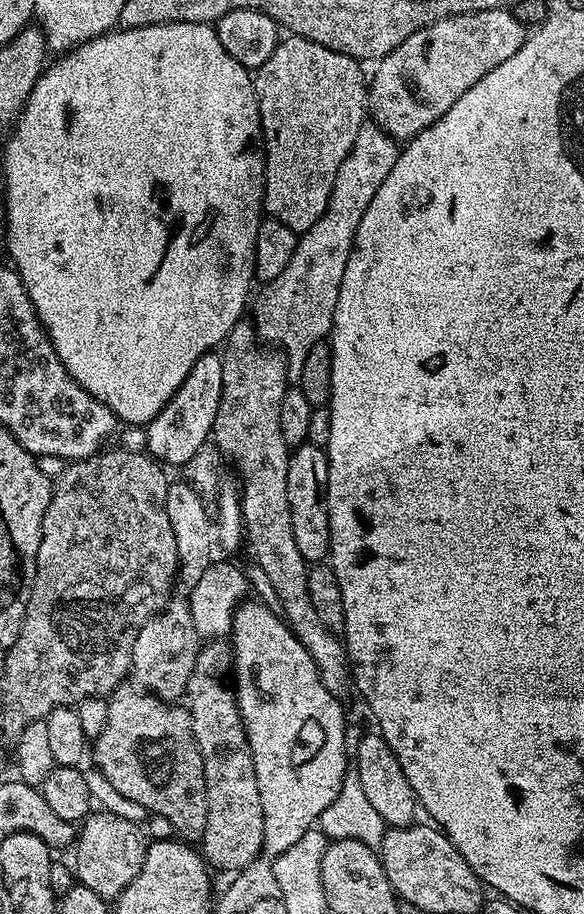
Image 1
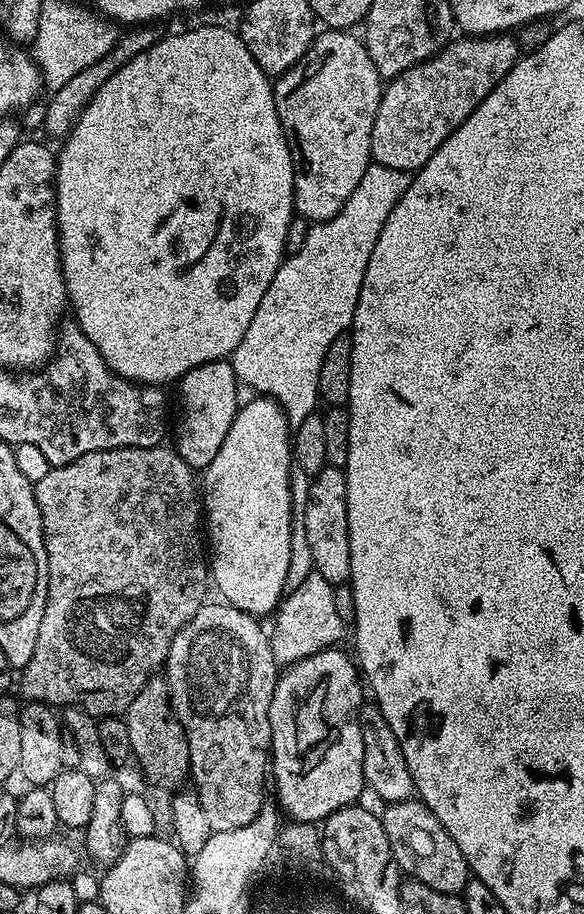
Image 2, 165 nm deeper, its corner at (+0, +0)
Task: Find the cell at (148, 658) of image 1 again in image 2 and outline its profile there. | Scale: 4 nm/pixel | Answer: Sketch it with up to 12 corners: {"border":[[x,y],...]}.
{"border":[[149,678],[126,713],[157,825],[190,776],[167,679]]}

